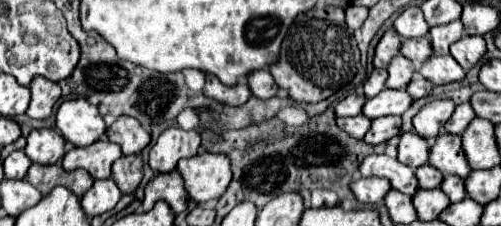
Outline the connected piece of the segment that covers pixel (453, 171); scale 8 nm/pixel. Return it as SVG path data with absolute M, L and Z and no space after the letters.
M441 133L431 147L429 165L443 171L443 175L457 175L457 177L469 177L471 167L465 157L465 151L461 147L461 135Z

